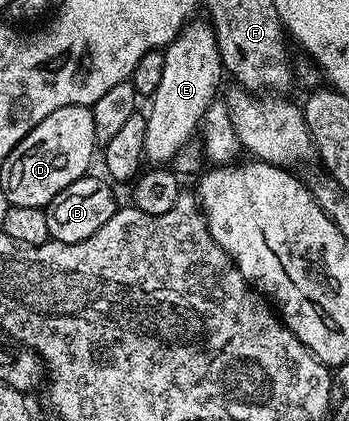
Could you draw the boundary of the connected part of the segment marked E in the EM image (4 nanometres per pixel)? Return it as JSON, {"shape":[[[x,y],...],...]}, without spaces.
{"shape":[[[208,21],[192,22],[181,27],[177,37],[164,51],[163,80],[159,80],[159,88],[151,95],[153,107],[147,110],[145,119],[145,156],[153,164],[168,163],[165,162],[168,158],[169,161],[174,159],[186,147],[189,136],[196,126],[198,129],[214,105],[213,97],[223,75],[216,29]]]}

